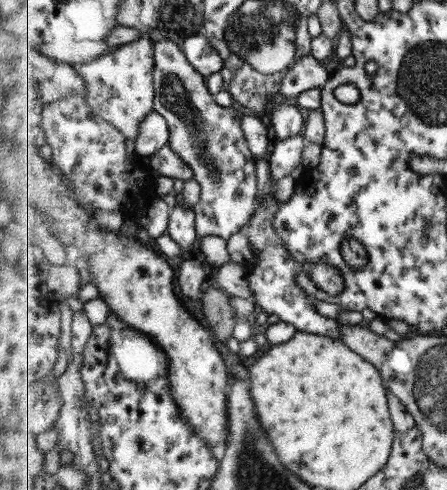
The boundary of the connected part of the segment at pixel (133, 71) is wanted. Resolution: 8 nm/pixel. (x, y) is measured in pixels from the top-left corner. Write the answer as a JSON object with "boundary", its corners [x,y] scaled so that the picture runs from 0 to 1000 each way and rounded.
{"boundary":[[[329,71],[315,76],[302,86],[277,90],[257,98],[246,108],[224,114],[219,120],[197,129],[163,133],[172,147],[190,161],[199,196],[192,208],[204,220],[235,245],[242,245],[266,269],[282,282],[295,282],[302,292],[311,278],[315,251],[329,241],[331,233],[345,227],[345,210],[349,204],[349,176],[345,171],[345,145],[349,143],[349,94]]]}

